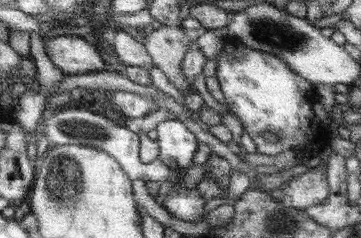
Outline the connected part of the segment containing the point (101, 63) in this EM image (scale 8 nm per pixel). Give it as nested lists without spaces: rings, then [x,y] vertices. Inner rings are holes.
[[[67,34],[55,36],[55,38],[47,40],[45,49],[49,59],[65,74],[100,72],[105,69],[106,60],[102,58],[102,52],[98,51],[94,45],[79,36],[67,36]]]

